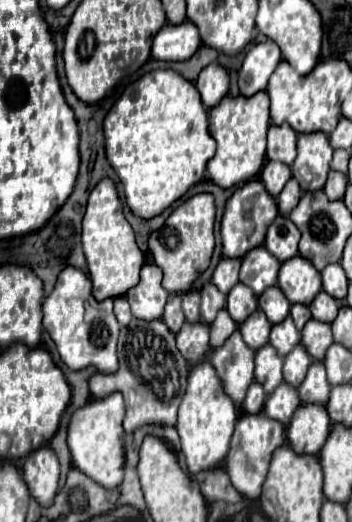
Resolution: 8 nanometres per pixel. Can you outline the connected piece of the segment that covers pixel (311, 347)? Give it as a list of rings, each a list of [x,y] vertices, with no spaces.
[[[309,320],[301,332],[301,344],[305,346],[307,354],[313,360],[323,360],[325,358],[325,350],[333,344],[333,334],[331,334],[331,326],[319,320]]]

